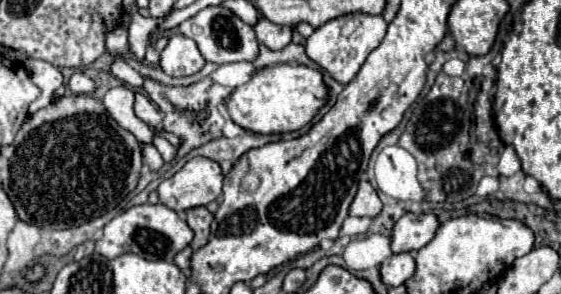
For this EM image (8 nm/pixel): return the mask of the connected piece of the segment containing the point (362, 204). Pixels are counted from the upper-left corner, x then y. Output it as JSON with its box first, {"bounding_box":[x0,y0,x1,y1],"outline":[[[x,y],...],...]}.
{"bounding_box":[349,181,381,217],"outline":[[[369,181],[359,183],[359,191],[351,203],[349,215],[355,217],[377,217],[381,213],[381,199]]]}

